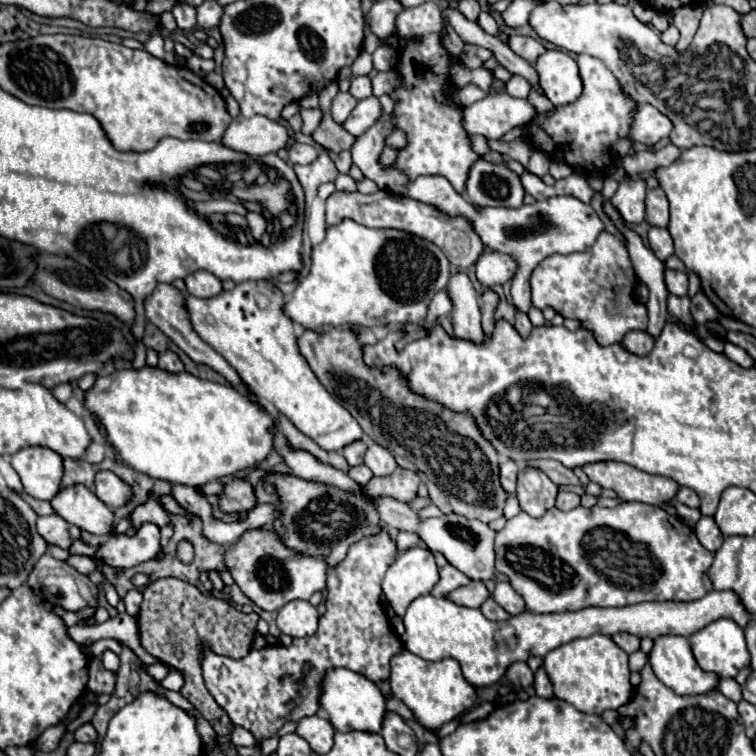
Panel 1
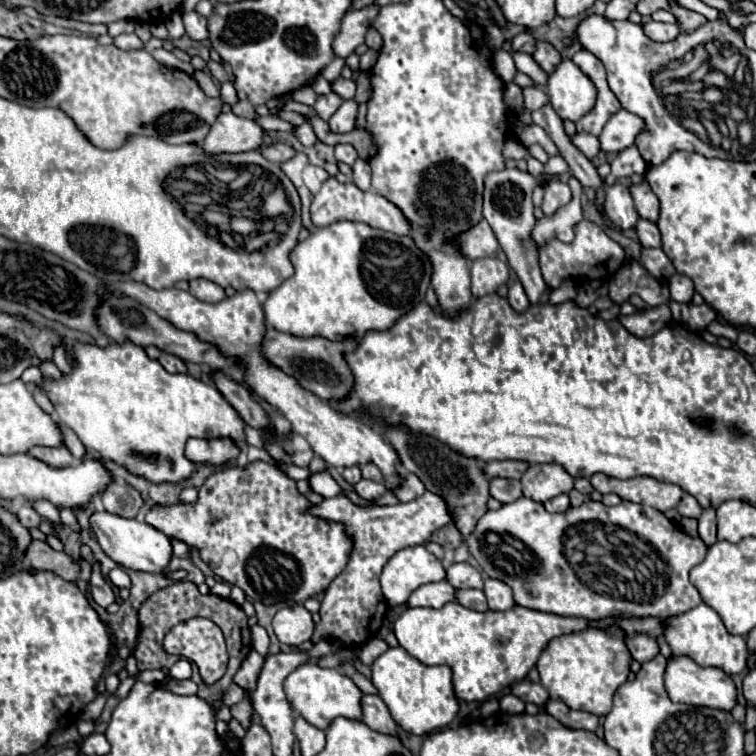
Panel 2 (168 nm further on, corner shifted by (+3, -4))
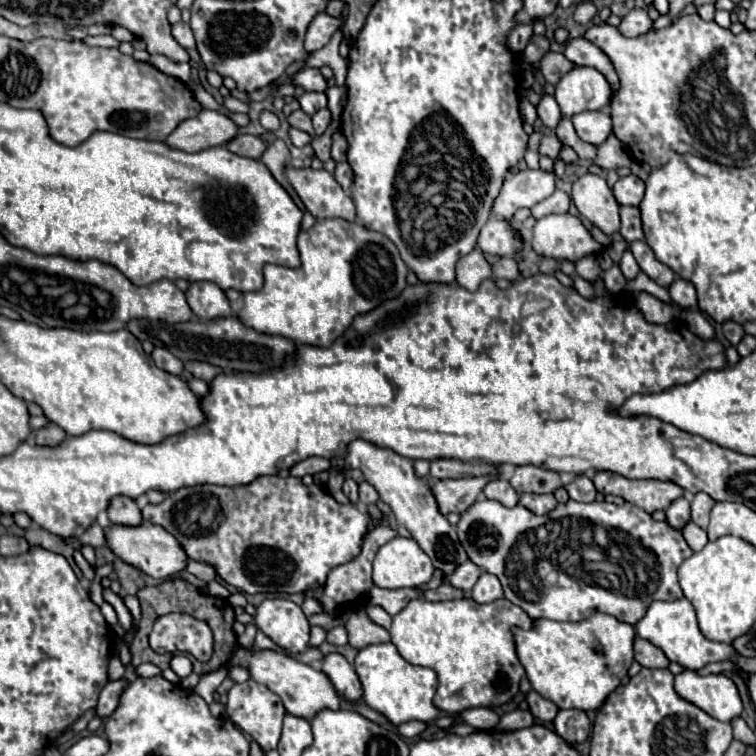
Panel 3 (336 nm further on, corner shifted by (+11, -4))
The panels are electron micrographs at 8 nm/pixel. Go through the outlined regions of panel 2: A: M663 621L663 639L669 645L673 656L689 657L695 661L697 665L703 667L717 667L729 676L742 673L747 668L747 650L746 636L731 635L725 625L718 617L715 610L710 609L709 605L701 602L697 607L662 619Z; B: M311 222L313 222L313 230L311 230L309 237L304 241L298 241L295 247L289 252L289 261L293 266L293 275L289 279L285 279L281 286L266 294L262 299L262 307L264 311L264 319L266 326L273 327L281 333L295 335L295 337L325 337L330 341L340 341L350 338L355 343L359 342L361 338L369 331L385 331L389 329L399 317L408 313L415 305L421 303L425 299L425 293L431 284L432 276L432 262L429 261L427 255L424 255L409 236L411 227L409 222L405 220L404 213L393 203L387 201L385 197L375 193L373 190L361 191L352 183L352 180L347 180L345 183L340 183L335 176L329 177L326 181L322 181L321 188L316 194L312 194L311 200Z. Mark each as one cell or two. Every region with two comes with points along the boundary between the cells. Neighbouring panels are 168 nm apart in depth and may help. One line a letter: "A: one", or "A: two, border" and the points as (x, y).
A: one
B: two, border (313, 228), (346, 219), (358, 220), (373, 227), (408, 235)

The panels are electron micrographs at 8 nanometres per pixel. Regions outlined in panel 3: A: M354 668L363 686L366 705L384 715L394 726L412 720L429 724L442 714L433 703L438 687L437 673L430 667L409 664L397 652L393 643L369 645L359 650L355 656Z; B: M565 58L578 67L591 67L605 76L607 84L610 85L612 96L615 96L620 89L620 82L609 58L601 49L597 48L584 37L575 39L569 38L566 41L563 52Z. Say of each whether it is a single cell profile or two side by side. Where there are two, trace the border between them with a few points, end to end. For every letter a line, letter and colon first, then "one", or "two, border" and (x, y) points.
A: one
B: one

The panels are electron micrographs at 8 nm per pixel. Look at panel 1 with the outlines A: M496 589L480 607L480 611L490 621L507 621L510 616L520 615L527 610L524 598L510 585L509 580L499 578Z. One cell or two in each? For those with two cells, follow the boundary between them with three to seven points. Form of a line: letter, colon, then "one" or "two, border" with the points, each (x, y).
A: two, border (490, 596), (501, 606), (511, 615)

